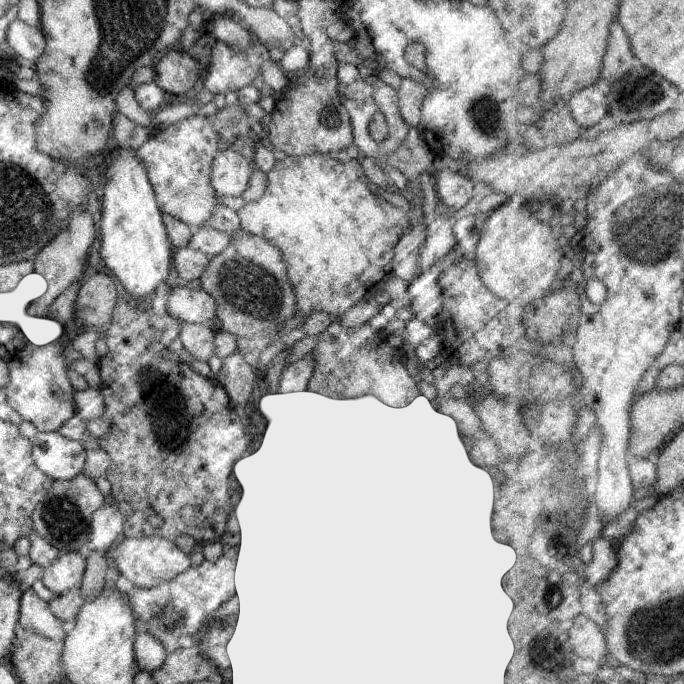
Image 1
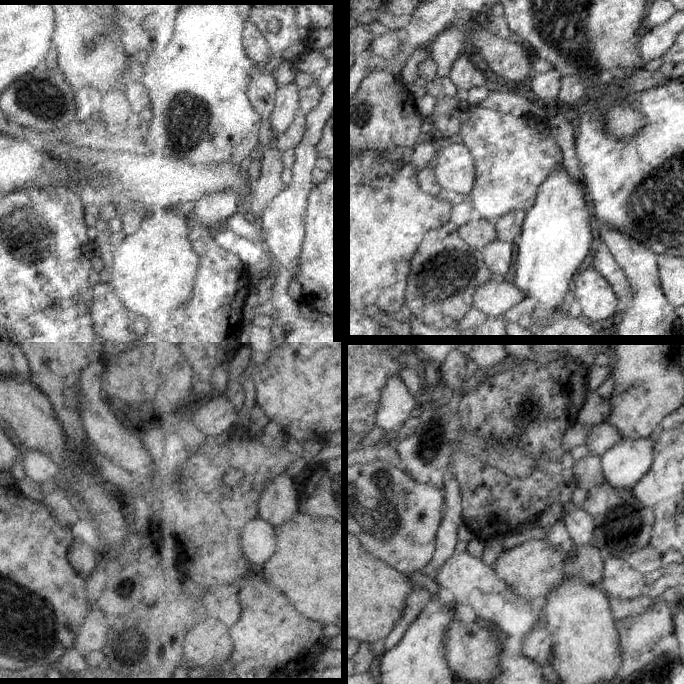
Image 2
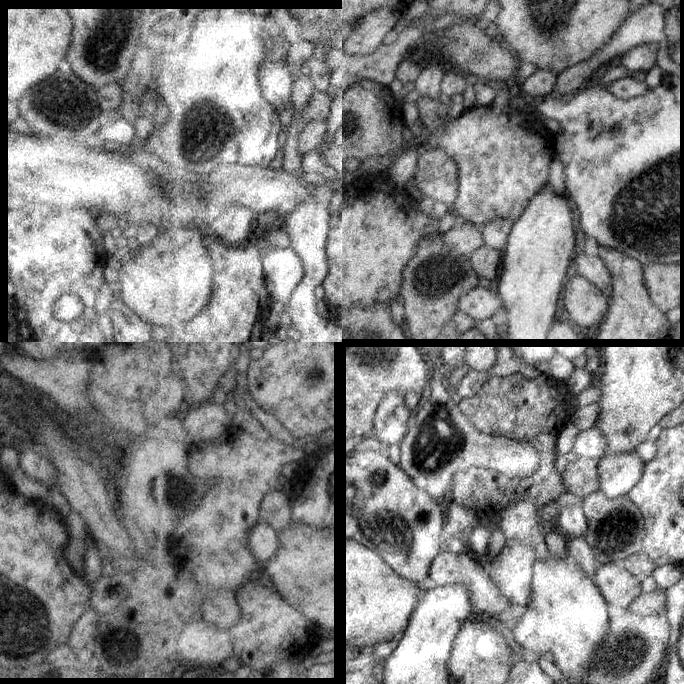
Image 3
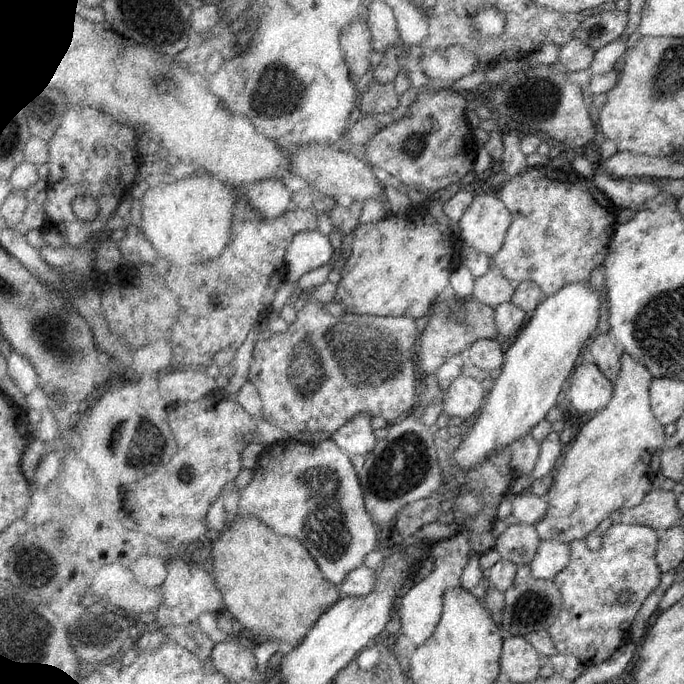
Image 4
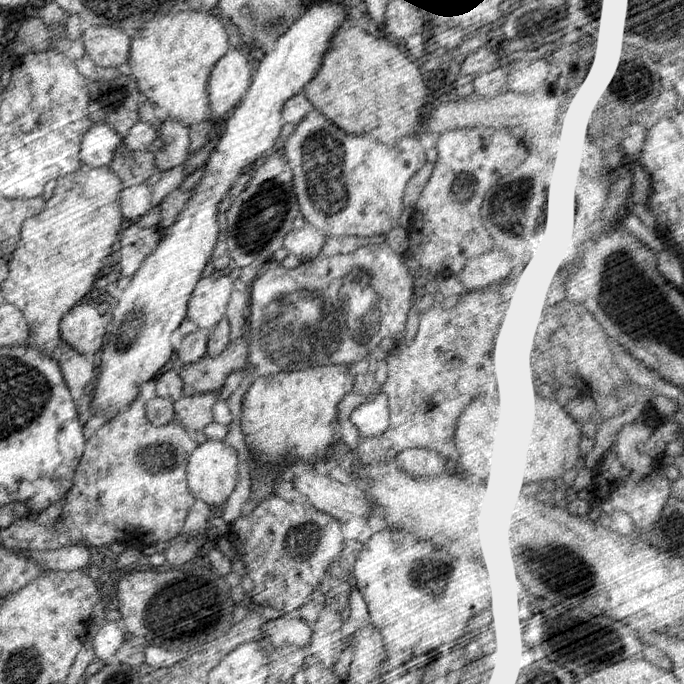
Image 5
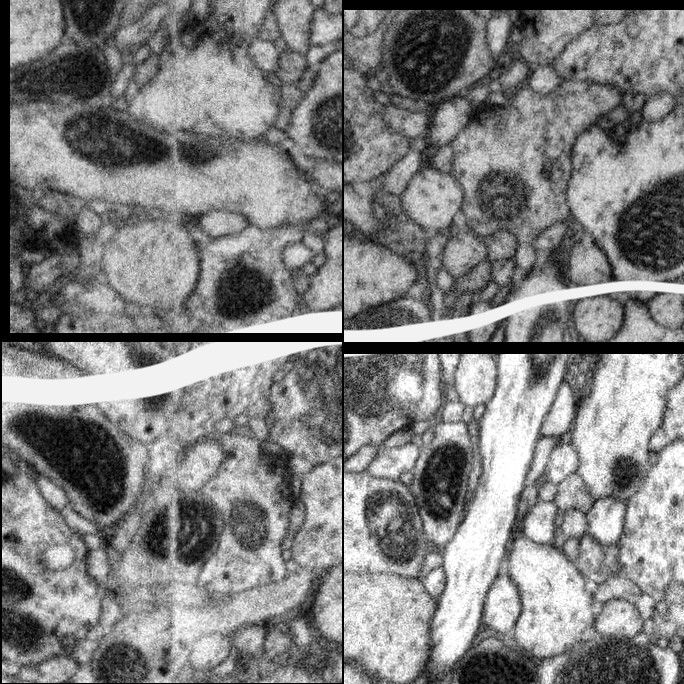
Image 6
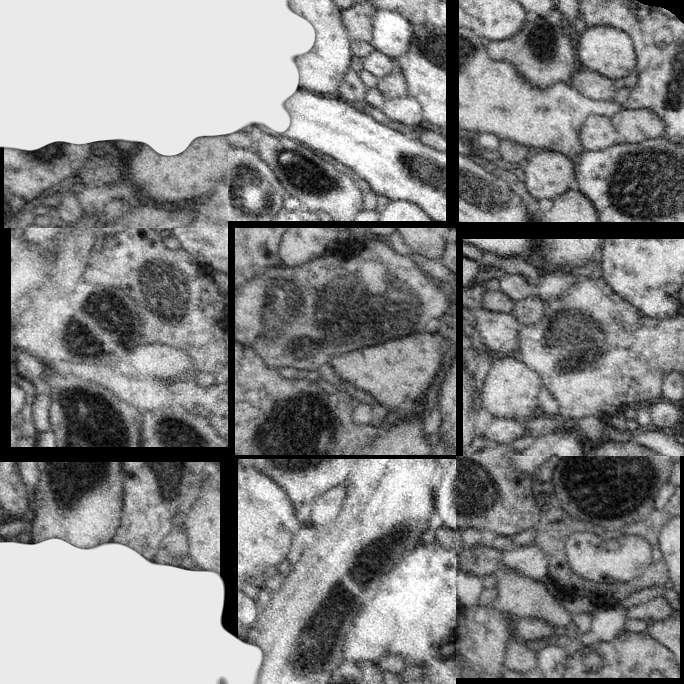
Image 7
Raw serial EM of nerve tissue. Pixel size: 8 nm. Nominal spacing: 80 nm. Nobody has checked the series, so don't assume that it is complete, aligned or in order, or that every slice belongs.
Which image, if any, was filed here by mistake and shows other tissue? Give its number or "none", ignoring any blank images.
none

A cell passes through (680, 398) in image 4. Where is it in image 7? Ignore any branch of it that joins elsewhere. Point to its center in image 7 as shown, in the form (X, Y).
(597, 131)

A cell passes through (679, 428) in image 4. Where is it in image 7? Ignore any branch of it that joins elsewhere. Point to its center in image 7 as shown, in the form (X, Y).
(637, 123)

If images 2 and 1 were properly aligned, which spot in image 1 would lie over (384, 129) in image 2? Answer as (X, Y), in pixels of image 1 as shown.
(306, 137)

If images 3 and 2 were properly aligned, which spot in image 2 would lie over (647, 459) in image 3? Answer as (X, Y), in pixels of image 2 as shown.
(648, 458)

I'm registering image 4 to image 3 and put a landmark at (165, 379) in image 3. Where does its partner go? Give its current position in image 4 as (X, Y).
(168, 328)

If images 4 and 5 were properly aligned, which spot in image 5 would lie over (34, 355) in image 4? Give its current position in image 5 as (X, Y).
(658, 289)

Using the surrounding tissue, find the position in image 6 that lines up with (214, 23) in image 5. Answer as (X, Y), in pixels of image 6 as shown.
(530, 657)

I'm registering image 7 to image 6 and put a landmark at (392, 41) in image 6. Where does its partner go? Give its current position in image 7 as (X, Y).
(591, 508)

